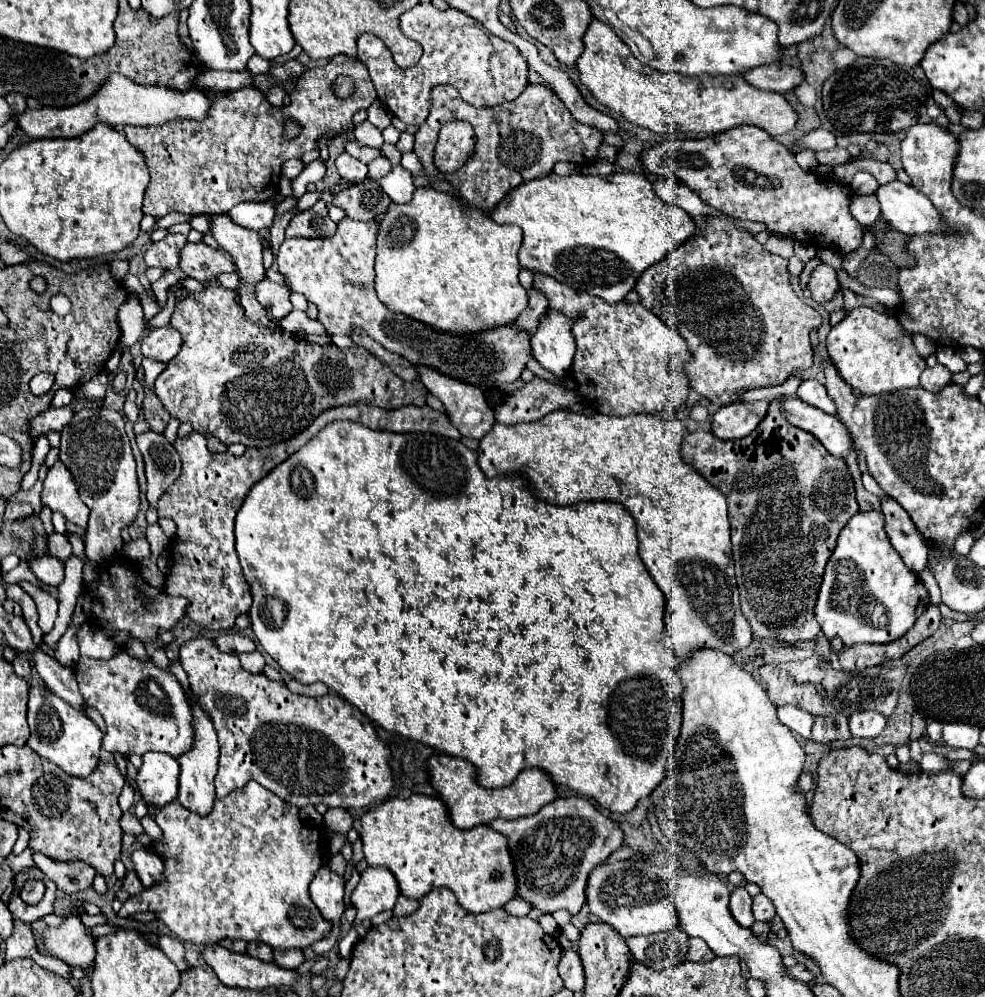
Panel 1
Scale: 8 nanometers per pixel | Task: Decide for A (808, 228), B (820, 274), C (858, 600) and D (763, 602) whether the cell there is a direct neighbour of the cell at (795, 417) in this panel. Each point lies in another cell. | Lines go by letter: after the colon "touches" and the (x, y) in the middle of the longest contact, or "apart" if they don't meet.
A: apart
B: apart
C: apart
D: touches (808, 433)

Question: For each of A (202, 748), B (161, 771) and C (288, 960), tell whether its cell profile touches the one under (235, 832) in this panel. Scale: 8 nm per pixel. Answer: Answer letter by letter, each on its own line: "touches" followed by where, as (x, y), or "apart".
A: touches (195, 811)
B: touches (168, 803)
C: touches (288, 948)

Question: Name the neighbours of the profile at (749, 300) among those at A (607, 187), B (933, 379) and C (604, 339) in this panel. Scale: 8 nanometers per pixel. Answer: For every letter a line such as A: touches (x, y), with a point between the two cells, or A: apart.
A: touches (663, 257)
B: apart
C: touches (678, 335)

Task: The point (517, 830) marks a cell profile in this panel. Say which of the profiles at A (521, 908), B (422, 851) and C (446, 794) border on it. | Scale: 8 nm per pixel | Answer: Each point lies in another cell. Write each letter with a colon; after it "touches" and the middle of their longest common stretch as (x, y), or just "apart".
A: touches (524, 901)
B: touches (510, 855)
C: touches (525, 815)

